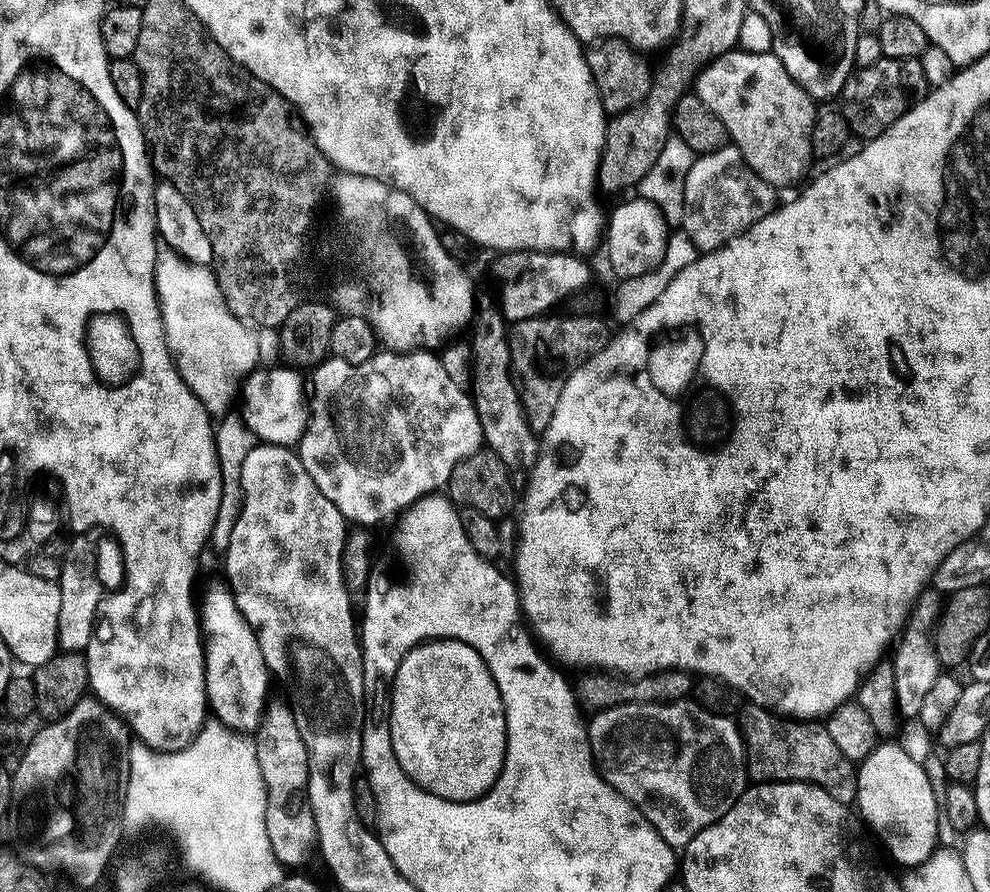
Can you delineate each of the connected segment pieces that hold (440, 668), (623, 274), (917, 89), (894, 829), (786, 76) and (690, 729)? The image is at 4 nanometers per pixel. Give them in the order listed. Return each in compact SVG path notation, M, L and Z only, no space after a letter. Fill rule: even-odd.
M436 638L425 641L421 645L412 648L404 656L395 672L395 680L392 683L391 712L390 712L390 734L391 746L394 747L395 757L398 758L402 770L412 781L428 793L434 794L448 801L464 803L470 800L480 799L496 784L497 778L504 766L505 746L508 742L508 732L505 730L505 710L501 700L501 692L489 668L482 662L481 656L470 646L466 646L461 640L449 640L447 638Z
M633 198L624 200L606 220L606 244L608 240L608 264L620 280L638 278L647 272L653 272L666 254L670 235L670 224L663 216L661 209L656 208L649 200Z
M885 56L872 66L857 67L853 71L839 94L838 110L846 118L849 133L853 137L861 136L861 141L867 142L878 138L878 134L894 126L894 122L905 116L918 101L928 95L929 91L930 85L923 74L919 58L895 60Z
M880 742L858 764L855 807L858 812L860 808L863 823L881 841L895 836L932 836L932 832L940 836L942 832L942 812L938 807L938 792L932 789L933 777L908 752L911 751L899 743Z
M733 50L719 56L714 66L705 67L701 72L704 73L696 80L694 95L717 116L722 126L726 126L728 140L740 149L745 162L777 190L783 190L787 184L802 179L808 168L808 160L813 159L810 134L818 108L808 91L788 73L786 66L782 66L780 59L772 52L754 54Z
M691 699L673 700L671 702L657 702L654 704L619 704L613 708L604 708L602 711L595 713L587 721L588 740L592 744L592 759L596 761L596 766L600 770L604 781L614 790L618 790L618 794L622 794L627 798L633 806L646 817L654 826L654 830L663 840L669 842L687 842L693 840L698 833L706 830L706 826L710 826L714 822L718 822L718 818L722 818L722 814L726 814L726 810L730 810L730 806L734 806L734 802L738 802L738 798L744 793L746 785L749 783L750 777L746 767L744 758L744 737L741 729L734 721L728 717L728 714L714 712L699 703L693 702Z

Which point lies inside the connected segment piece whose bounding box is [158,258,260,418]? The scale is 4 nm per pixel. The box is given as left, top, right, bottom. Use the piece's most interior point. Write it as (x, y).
(209, 344)

